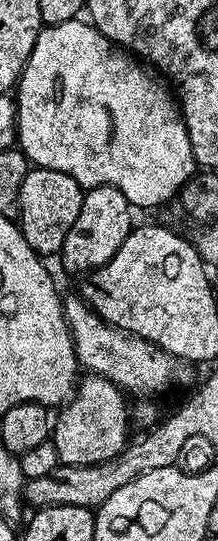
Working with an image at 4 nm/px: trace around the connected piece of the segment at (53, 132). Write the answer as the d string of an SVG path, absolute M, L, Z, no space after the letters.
M75 19L68 23L45 26L42 32L38 34L36 43L32 47L32 55L28 59L22 77L16 86L16 104L18 106L17 144L26 154L27 162L39 169L64 171L64 175L72 175L72 179L76 179L76 183L83 187L114 185L129 199L131 206L137 208L139 205L142 209L154 209L157 205L172 200L173 197L175 200L181 194L183 185L194 176L196 162L192 155L192 143L188 135L186 120L182 117L179 102L176 100L175 94L165 84L162 86L153 75L155 76L137 56L131 55L127 50L115 45L114 42L108 40L102 32L85 20Z

